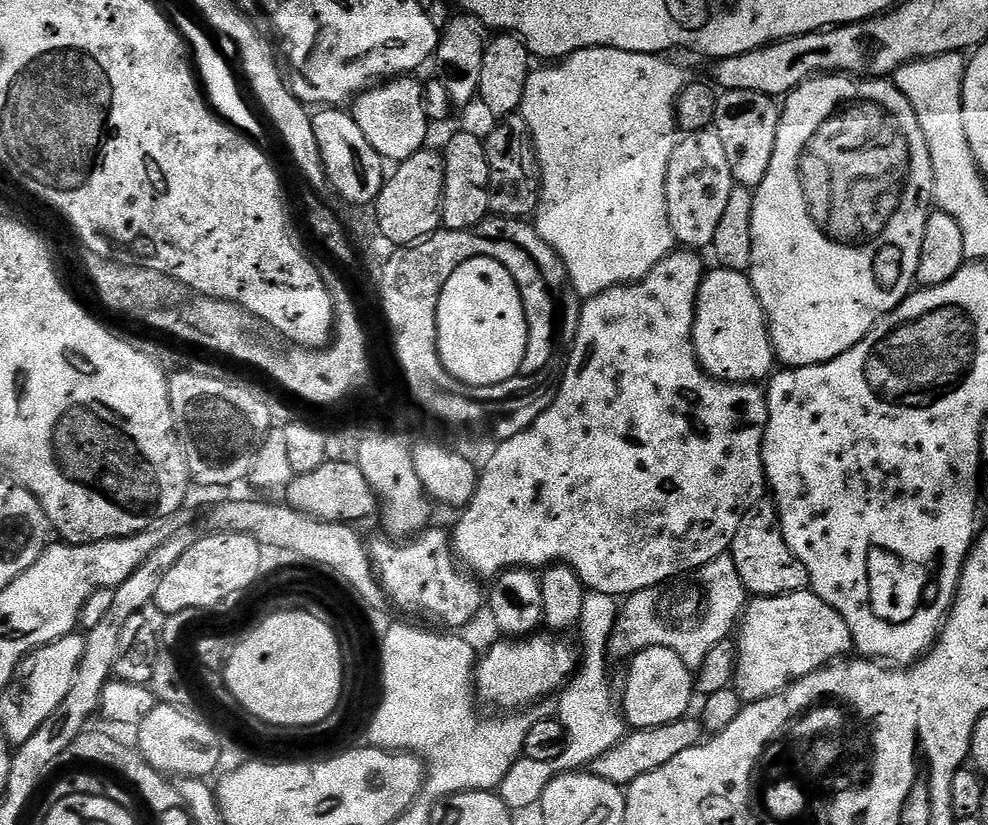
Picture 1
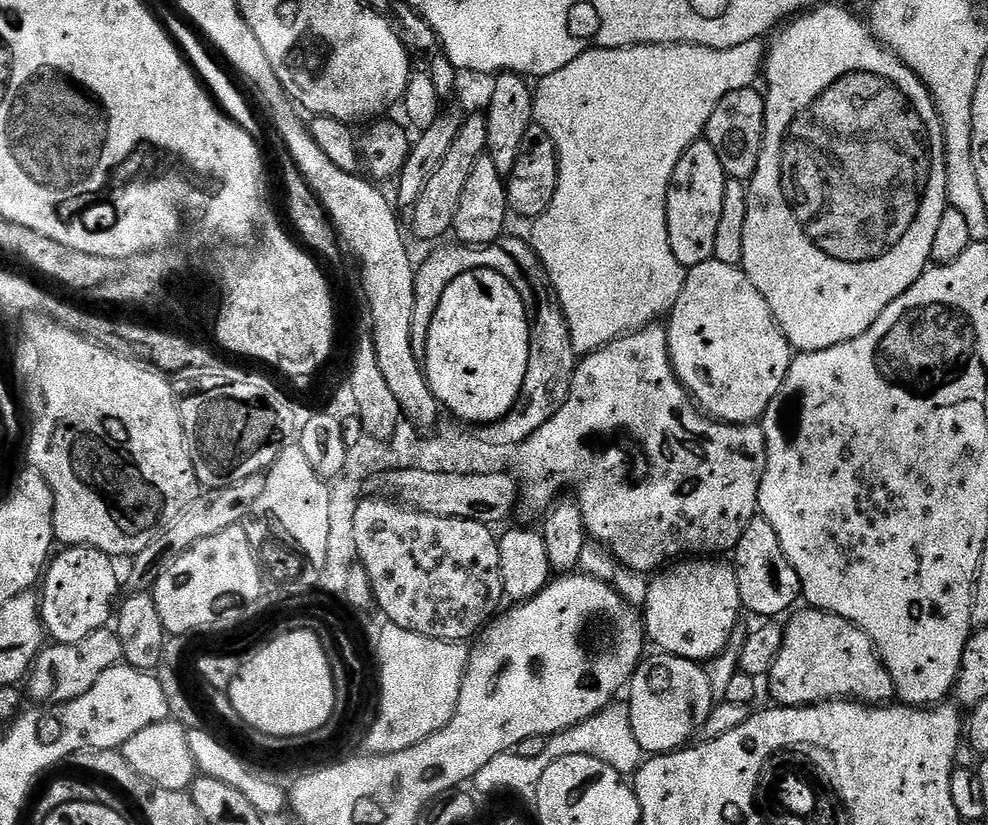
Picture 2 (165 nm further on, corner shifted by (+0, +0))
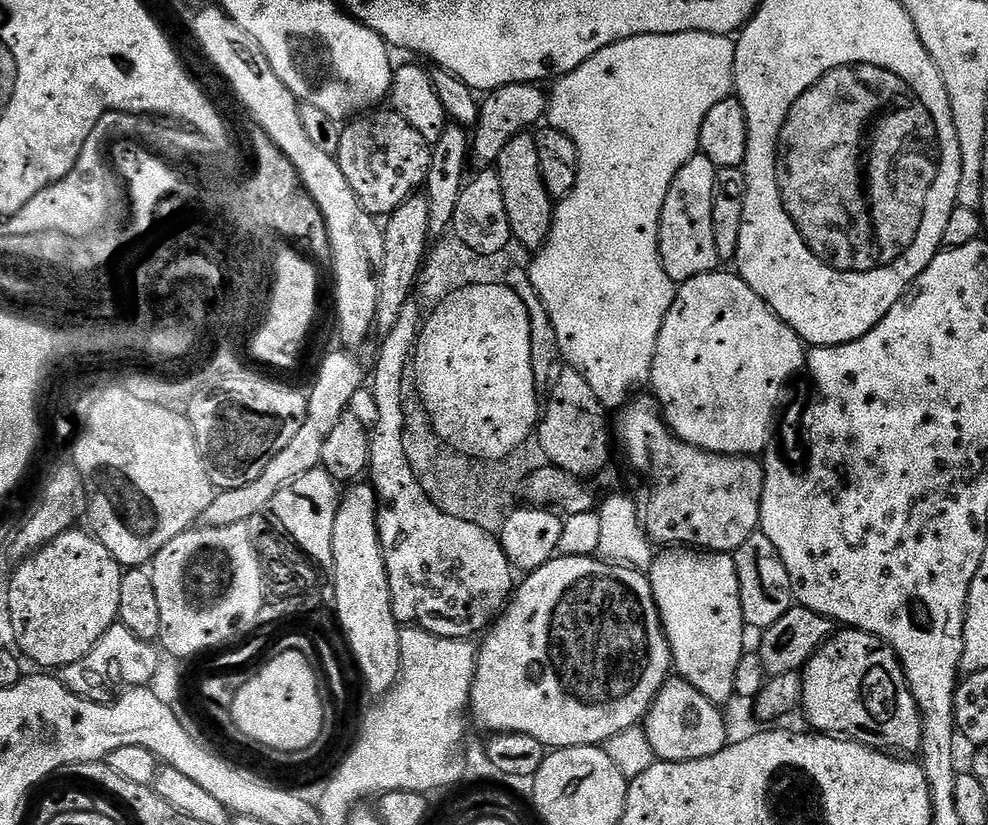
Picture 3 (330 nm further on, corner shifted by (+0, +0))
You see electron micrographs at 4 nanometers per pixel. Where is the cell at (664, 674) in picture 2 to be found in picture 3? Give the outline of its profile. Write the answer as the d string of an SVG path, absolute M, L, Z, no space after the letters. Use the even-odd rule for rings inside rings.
M670 678L664 683L663 692L644 717L642 727L654 746L657 761L686 762L710 758L710 754L718 754L726 747L730 737L724 720L726 721L725 713L718 705L704 697L690 682Z

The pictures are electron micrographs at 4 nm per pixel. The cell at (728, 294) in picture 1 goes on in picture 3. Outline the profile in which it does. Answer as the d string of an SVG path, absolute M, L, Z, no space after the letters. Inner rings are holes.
M729 270L729 272L724 271L707 272L698 278L690 278L689 280L683 281L677 287L674 302L666 314L666 322L662 322L662 330L658 334L658 346L656 347L654 362L652 363L650 388L653 388L651 391L658 401L658 407L665 422L668 423L669 428L672 430L672 435L678 437L678 439L684 440L690 446L701 448L707 452L713 452L719 456L746 456L756 458L769 451L774 435L774 425L778 420L778 417L776 417L776 403L780 400L780 391L783 390L784 383L799 368L801 371L805 367L806 345L800 339L800 335L789 324L782 322L782 318L778 318L775 310L761 296L754 294L754 290L750 290L750 286L739 274L732 270Z

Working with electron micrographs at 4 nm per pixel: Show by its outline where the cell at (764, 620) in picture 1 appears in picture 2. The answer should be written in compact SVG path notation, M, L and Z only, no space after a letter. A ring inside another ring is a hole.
M811 606L805 609L805 612L793 611L784 624L778 658L766 677L776 699L773 701L782 708L804 708L807 704L821 704L823 700L887 705L896 696L896 684L880 661L870 637L846 618Z

